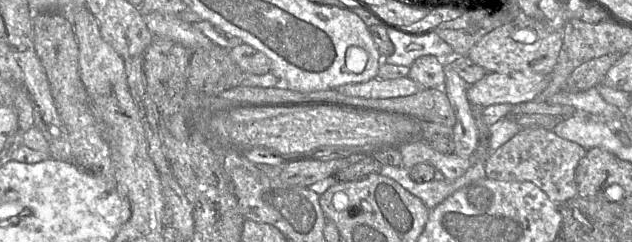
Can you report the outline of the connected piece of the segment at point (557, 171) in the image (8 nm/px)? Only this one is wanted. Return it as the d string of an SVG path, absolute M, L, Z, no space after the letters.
M522 128L509 141L488 154L486 176L500 181L529 181L544 191L554 203L578 196L575 171L586 154L579 144L557 136L545 128Z

